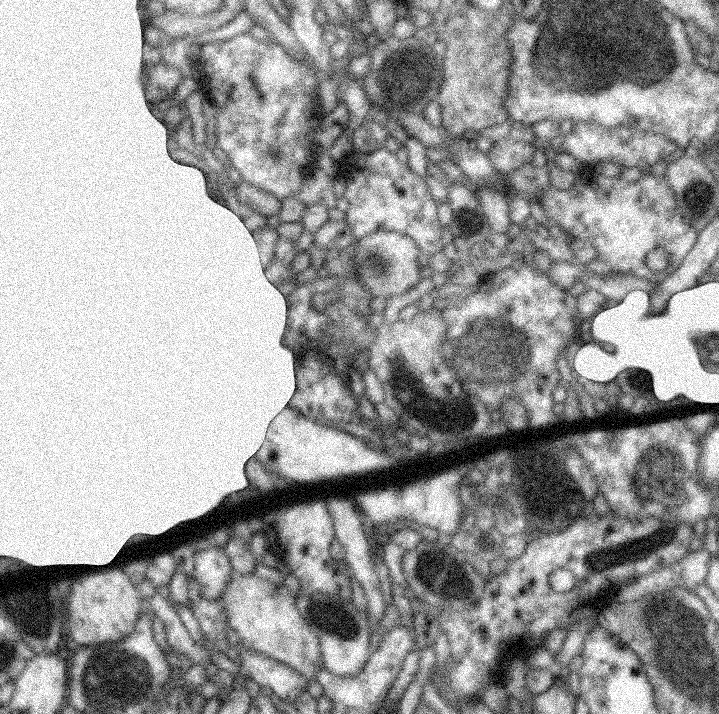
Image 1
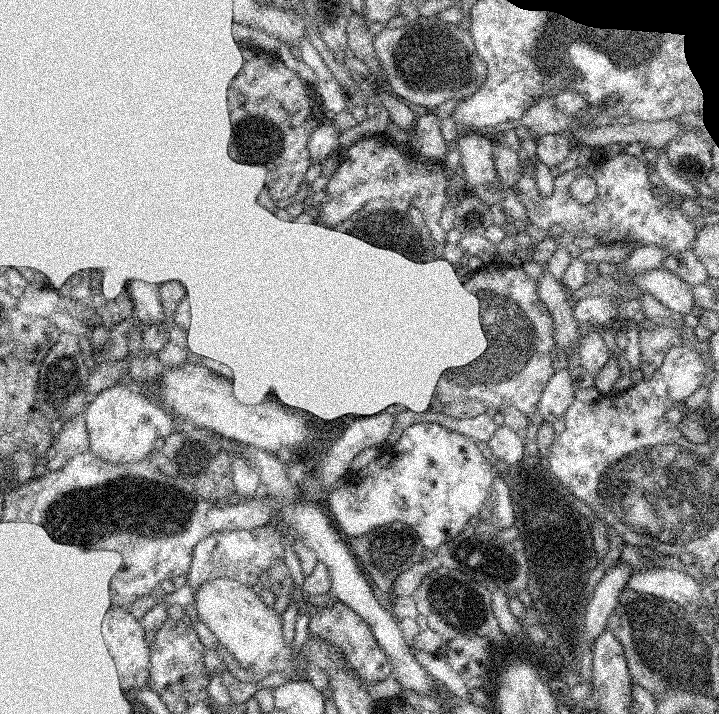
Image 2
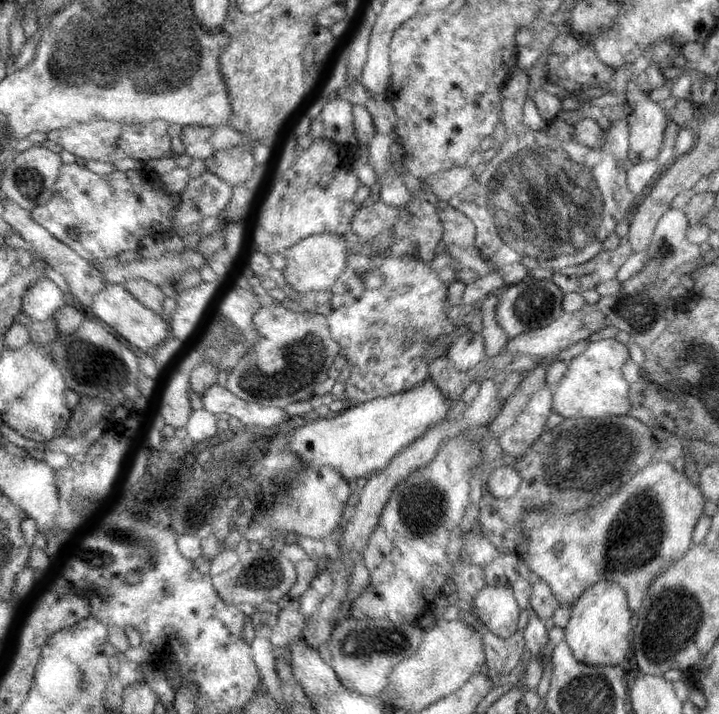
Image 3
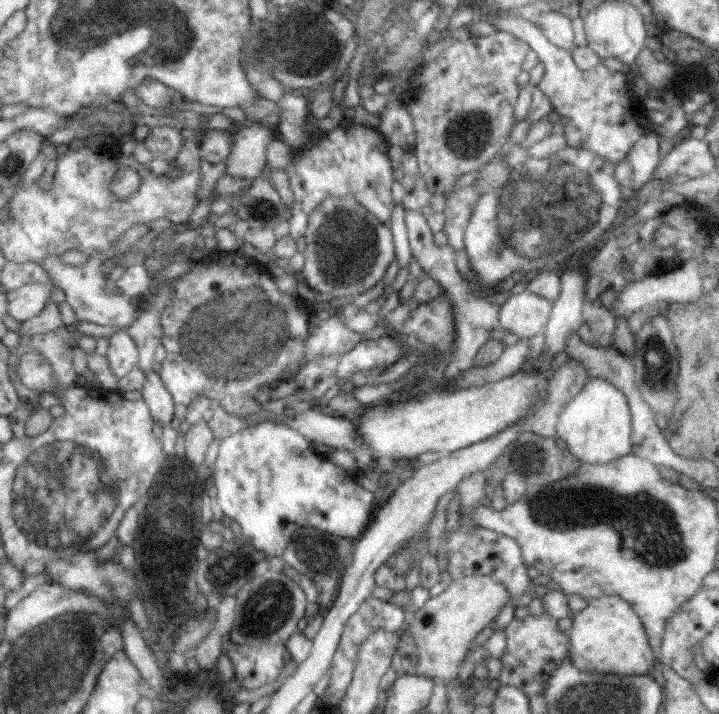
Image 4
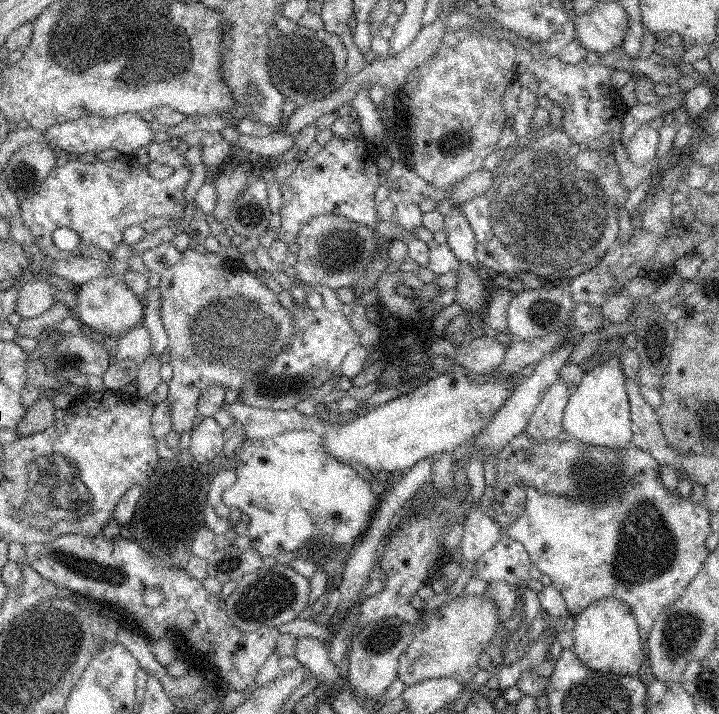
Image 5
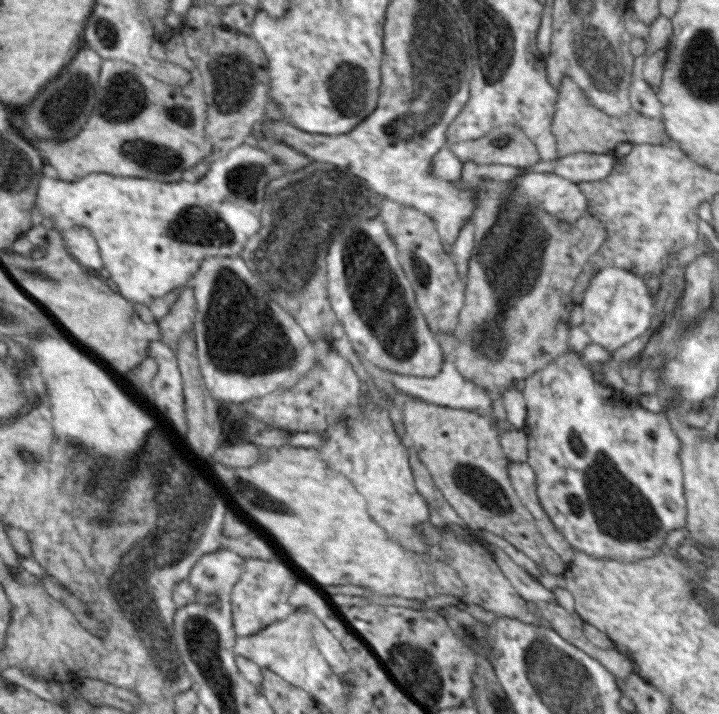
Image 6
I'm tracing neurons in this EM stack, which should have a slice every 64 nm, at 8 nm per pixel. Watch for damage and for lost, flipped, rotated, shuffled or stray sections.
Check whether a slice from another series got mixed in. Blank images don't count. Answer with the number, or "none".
6

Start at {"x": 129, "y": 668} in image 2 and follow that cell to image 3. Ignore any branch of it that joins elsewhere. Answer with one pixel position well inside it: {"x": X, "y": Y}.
{"x": 597, "y": 628}

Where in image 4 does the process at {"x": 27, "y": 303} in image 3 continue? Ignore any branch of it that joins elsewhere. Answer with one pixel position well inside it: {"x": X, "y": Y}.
{"x": 25, "y": 303}

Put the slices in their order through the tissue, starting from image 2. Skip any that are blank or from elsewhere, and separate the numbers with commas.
2, 4, 5, 1, 3

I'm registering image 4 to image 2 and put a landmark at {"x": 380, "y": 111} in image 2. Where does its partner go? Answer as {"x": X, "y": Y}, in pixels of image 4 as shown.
{"x": 347, "y": 95}

